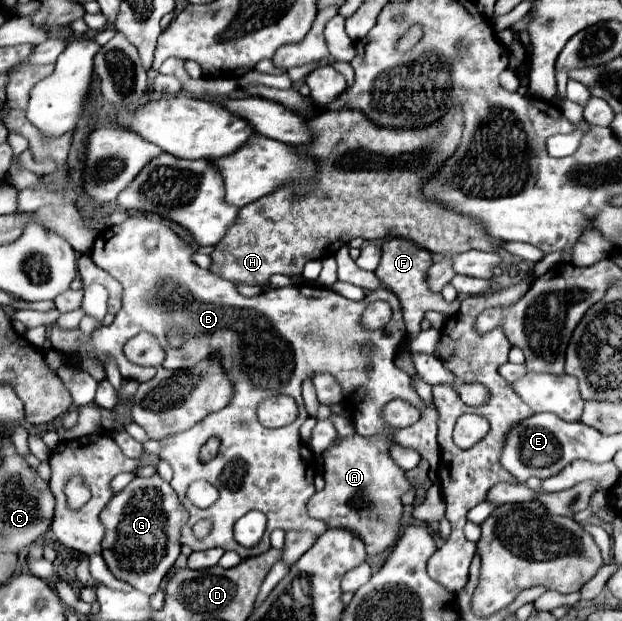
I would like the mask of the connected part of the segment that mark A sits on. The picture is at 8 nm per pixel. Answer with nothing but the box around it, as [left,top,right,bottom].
[308,435,410,557]

